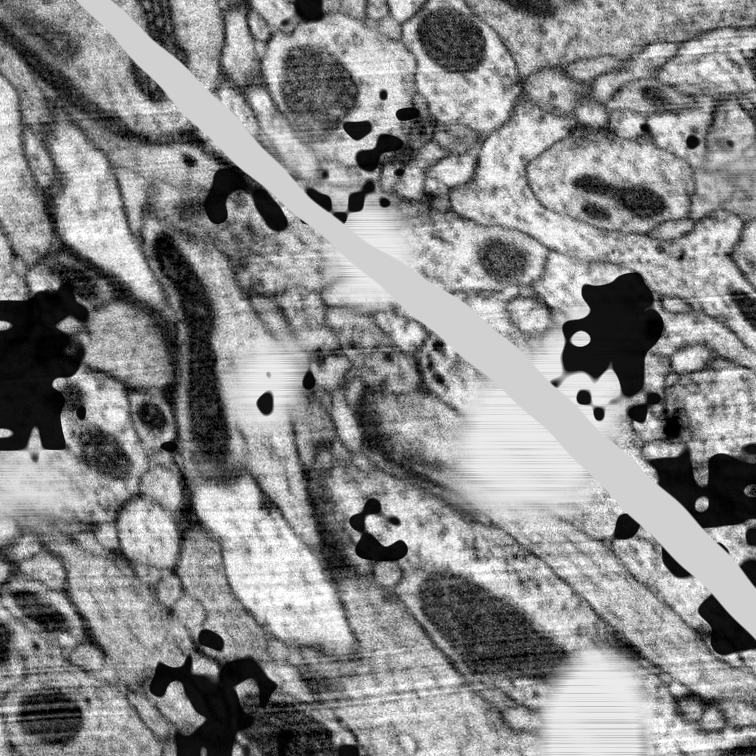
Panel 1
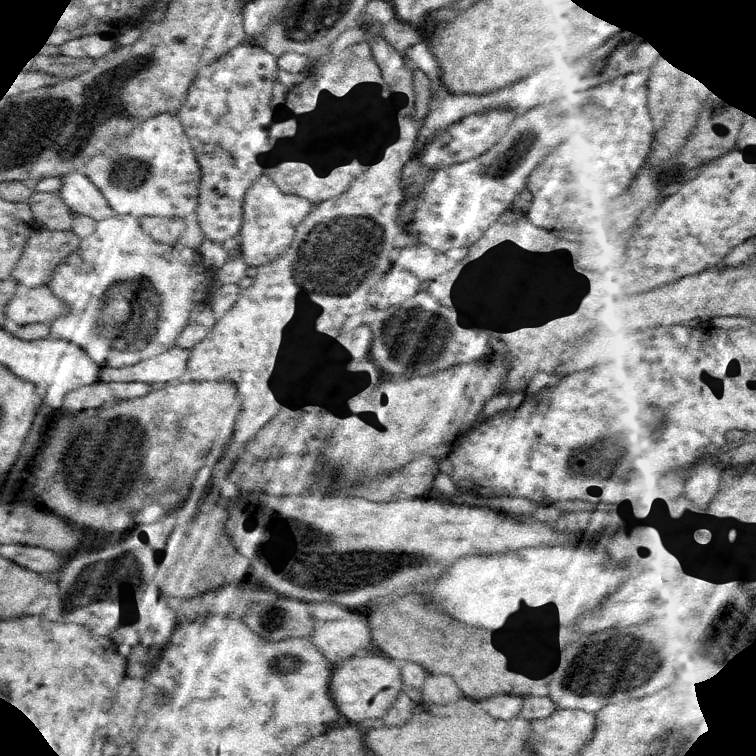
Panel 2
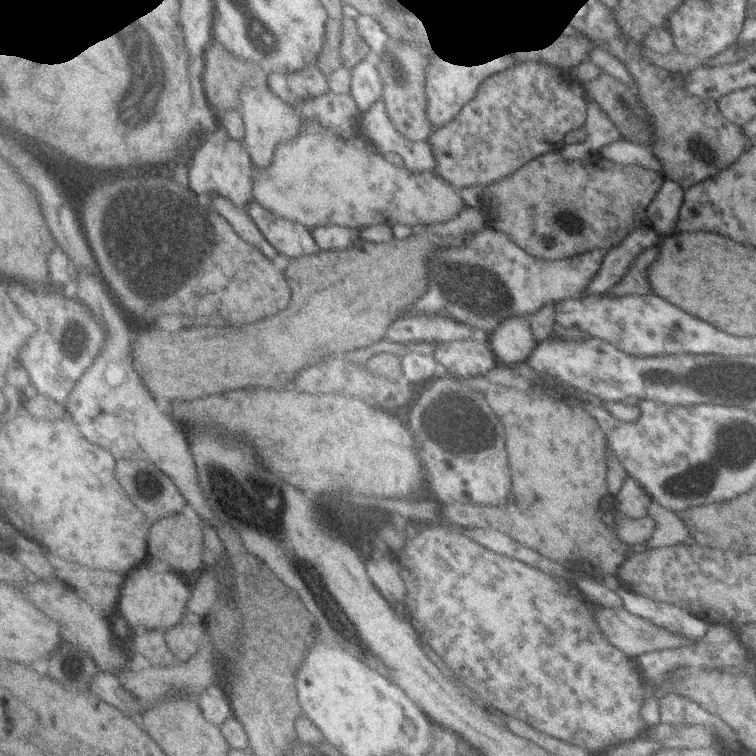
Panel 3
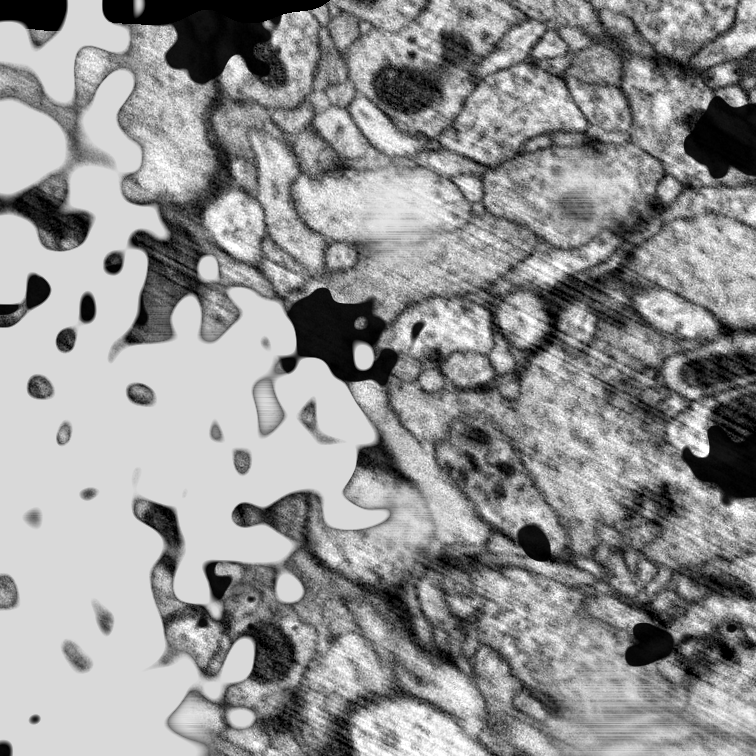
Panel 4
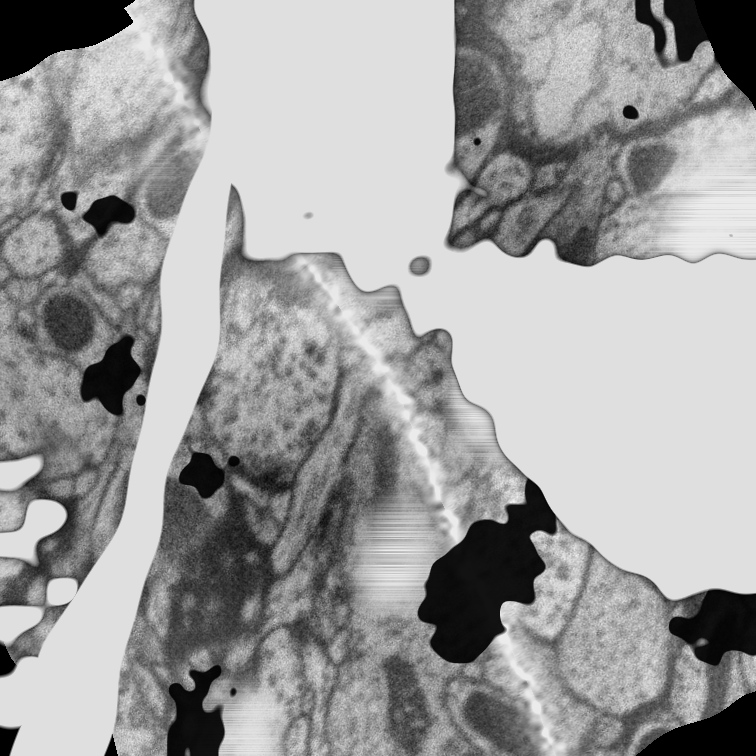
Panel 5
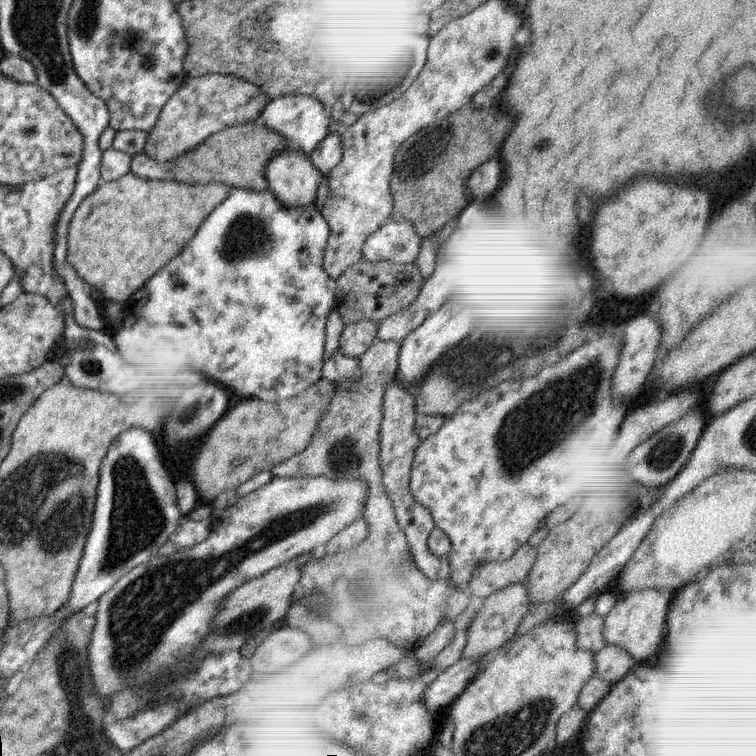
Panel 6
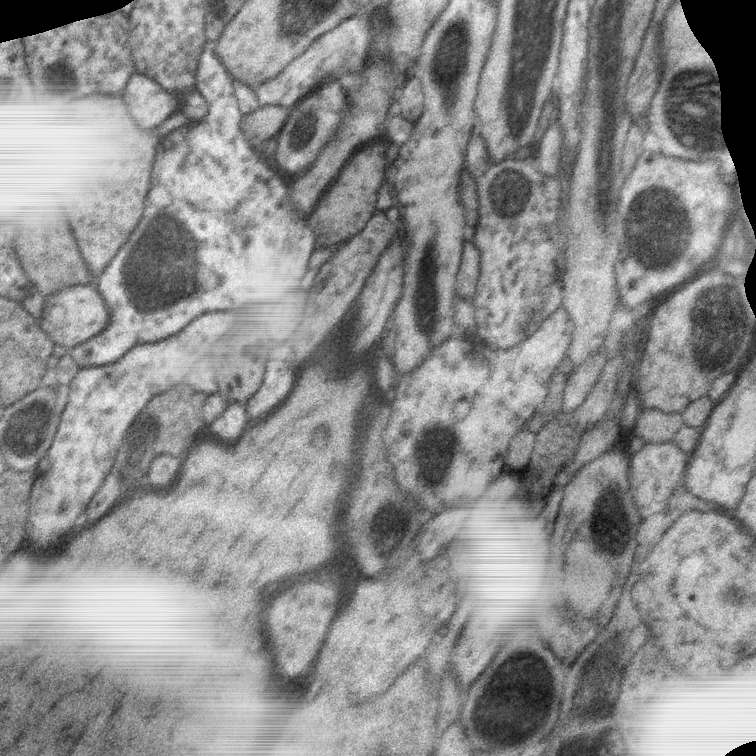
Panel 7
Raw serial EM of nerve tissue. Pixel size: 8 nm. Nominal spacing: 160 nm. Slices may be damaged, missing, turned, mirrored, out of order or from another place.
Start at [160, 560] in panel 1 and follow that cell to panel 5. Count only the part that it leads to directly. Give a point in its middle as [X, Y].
[33, 247]

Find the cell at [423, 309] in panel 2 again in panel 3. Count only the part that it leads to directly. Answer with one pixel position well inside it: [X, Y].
[461, 439]

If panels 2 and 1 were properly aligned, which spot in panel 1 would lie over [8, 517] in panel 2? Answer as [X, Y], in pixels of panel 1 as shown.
[74, 161]

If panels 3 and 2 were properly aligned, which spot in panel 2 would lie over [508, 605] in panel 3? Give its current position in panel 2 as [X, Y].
[607, 421]

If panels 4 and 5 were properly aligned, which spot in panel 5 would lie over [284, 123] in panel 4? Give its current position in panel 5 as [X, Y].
[626, 184]

